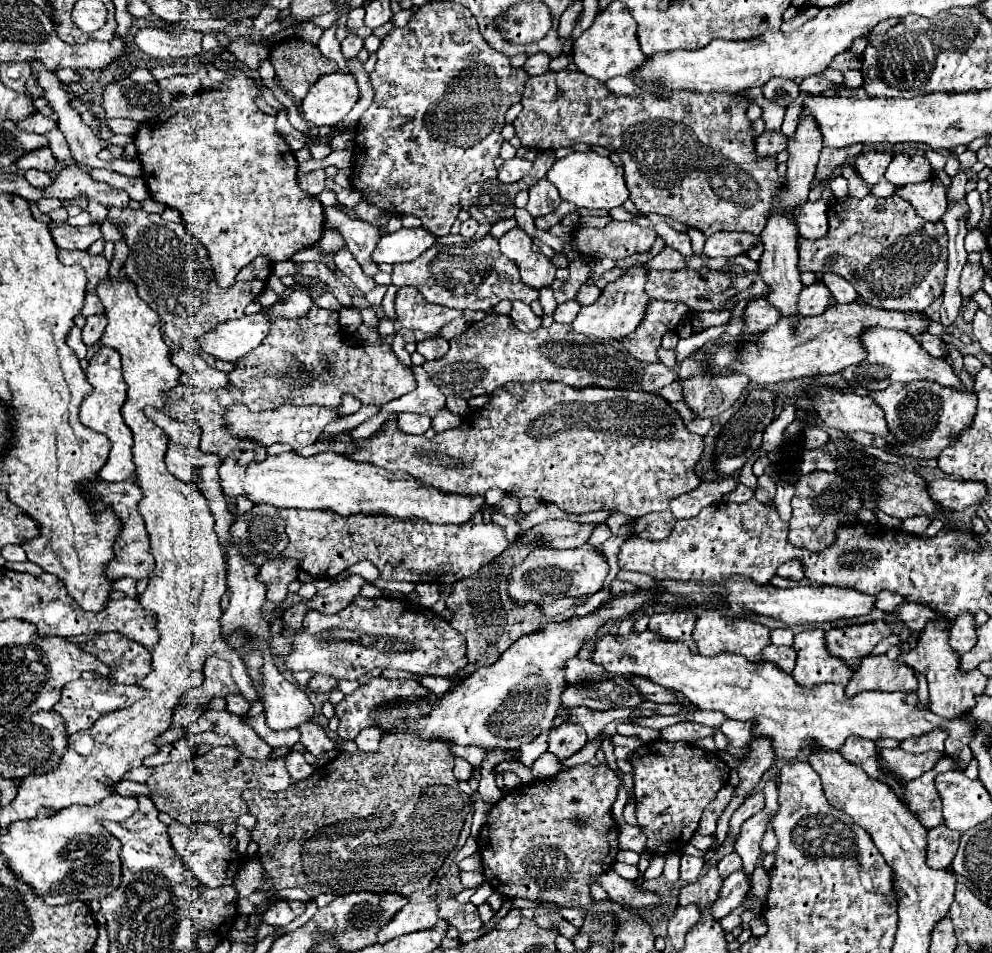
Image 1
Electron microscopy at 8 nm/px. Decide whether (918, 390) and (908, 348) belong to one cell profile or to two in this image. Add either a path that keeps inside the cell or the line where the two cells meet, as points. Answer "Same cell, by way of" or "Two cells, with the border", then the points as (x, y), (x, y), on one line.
Two cells, with the border (869, 392), (886, 389), (891, 383), (908, 383), (918, 380), (934, 381), (947, 387), (962, 389), (960, 379), (955, 375), (953, 368), (945, 359)

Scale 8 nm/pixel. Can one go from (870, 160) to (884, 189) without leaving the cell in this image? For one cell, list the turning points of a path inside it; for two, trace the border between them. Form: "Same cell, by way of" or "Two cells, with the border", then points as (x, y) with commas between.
Two cells, with the border (870, 190), (874, 186), (876, 186), (876, 184), (880, 182), (882, 178), (884, 178)

